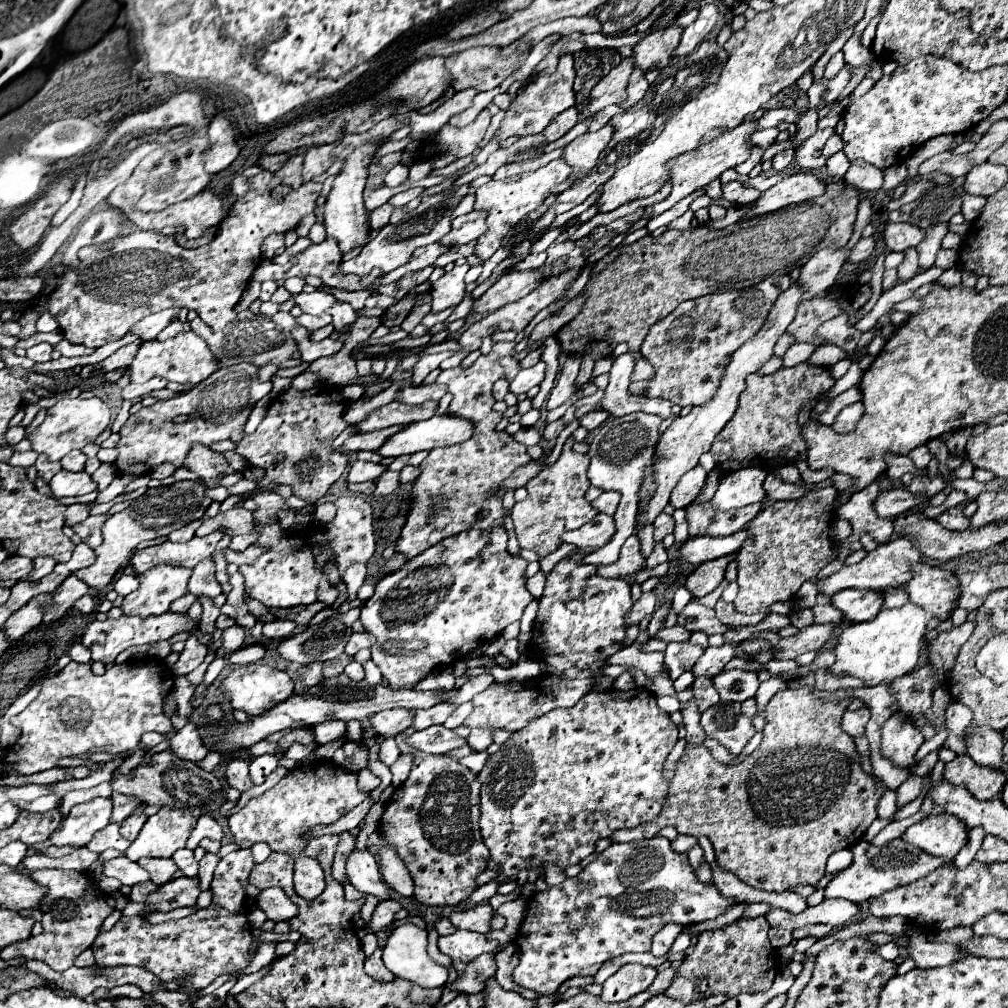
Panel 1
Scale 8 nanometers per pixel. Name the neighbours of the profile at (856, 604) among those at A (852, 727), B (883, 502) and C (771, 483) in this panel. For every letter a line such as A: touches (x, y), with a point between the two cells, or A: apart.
A: apart
B: apart
C: apart

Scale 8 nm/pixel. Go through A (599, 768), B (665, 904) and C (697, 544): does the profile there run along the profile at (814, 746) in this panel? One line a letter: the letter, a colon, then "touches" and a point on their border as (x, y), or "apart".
A: touches (647, 820)
B: touches (634, 840)
C: apart

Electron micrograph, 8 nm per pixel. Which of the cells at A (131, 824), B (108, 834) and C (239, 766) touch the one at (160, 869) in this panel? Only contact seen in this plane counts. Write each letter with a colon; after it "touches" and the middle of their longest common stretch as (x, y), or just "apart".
A: apart
B: apart
C: apart

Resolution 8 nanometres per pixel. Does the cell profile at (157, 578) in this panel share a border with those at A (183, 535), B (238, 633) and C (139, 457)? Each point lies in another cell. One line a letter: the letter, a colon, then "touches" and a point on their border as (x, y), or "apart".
A: apart
B: apart
C: apart

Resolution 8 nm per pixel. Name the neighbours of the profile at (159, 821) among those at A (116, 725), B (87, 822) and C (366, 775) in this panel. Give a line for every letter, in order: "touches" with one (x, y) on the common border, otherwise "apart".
A: apart
B: apart
C: apart

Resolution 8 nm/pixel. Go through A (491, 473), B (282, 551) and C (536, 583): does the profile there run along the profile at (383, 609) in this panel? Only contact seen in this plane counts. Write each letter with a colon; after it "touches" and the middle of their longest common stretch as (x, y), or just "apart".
A: touches (453, 535)
B: apart
C: touches (529, 591)

